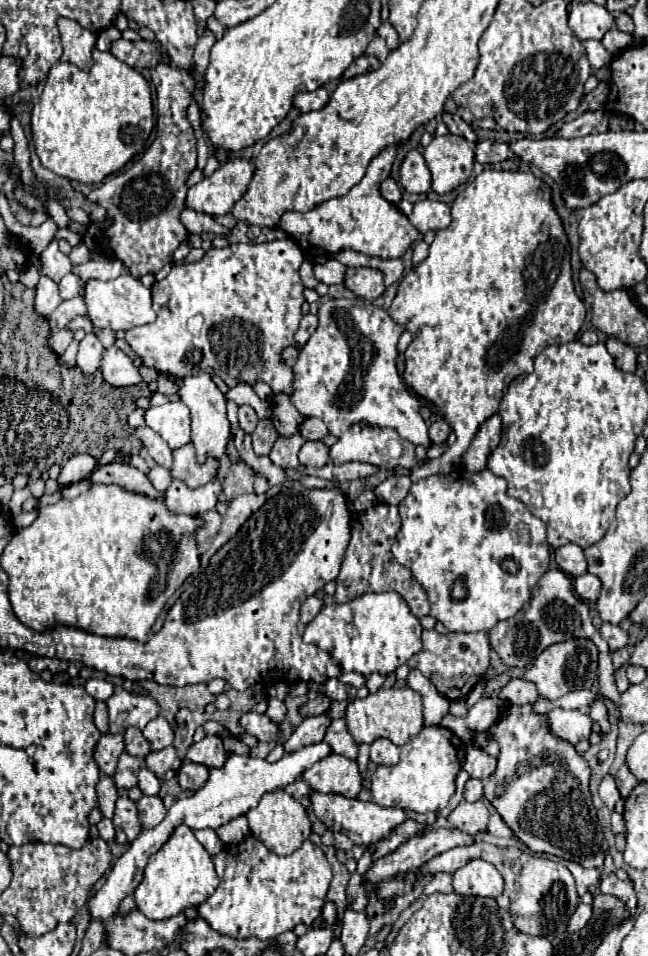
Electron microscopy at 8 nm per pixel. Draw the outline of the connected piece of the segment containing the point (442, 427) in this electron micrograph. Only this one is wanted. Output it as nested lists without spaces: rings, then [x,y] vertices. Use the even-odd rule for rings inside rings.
[[[439,419],[439,421],[435,421],[435,423],[429,427],[429,435],[431,435],[433,445],[445,443],[447,437],[449,437],[449,433],[451,433],[451,427],[449,427],[449,423],[447,423],[445,419]]]

